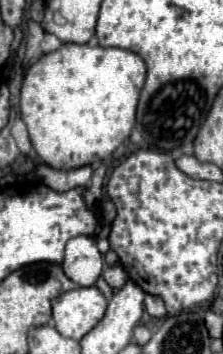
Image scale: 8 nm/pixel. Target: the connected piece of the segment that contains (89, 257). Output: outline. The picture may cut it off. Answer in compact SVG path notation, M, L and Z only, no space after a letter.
M77 236L67 242L63 272L79 286L93 286L103 268L103 256L97 250L95 238Z

